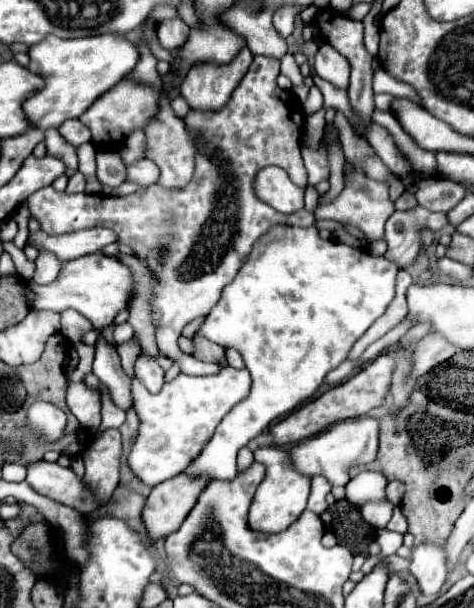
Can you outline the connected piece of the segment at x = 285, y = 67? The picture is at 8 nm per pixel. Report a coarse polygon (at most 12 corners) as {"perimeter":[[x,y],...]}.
{"perimeter":[[293,55],[280,60],[280,73],[287,75],[293,85],[304,81]]}

